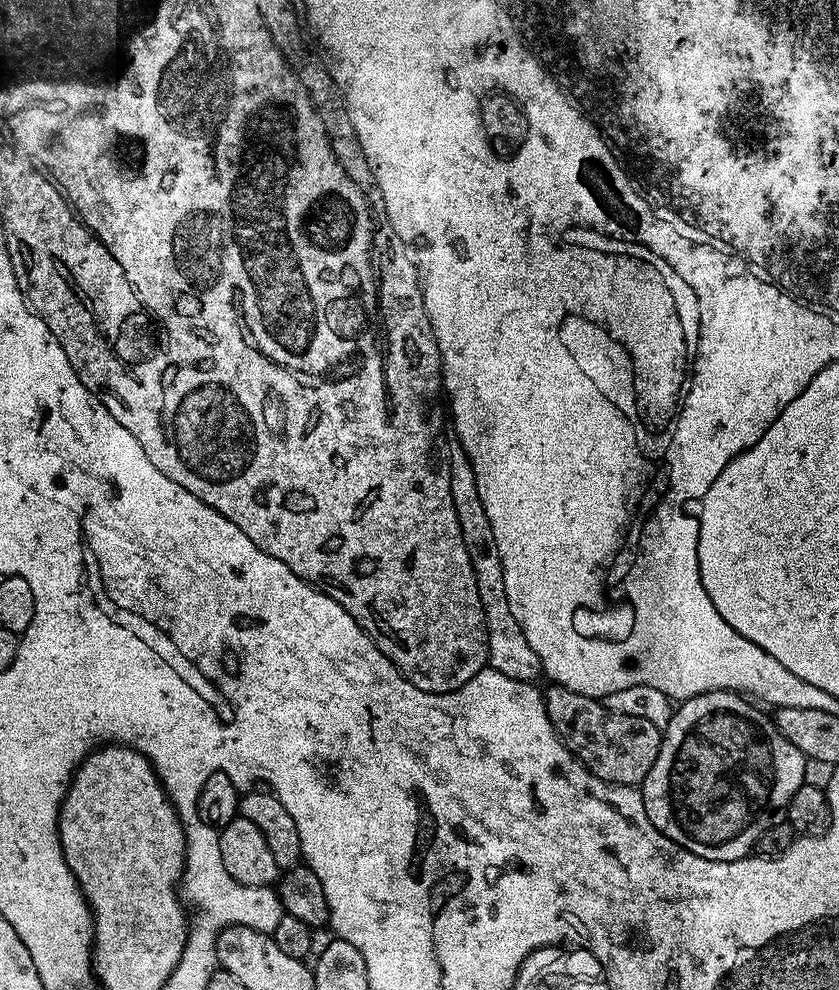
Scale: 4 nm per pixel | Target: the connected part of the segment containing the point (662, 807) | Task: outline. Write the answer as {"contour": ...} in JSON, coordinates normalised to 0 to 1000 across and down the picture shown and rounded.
{"contour":[[[843,699],[841,701],[832,701],[827,705],[814,708],[802,718],[795,735],[790,736],[789,746],[787,748],[787,757],[784,758],[784,766],[779,766],[779,774],[775,774],[775,782],[770,782],[765,793],[768,801],[768,817],[775,826],[775,830],[783,836],[790,844],[799,846],[808,855],[813,855],[818,859],[822,859],[827,863],[832,863],[843,869],[886,869],[901,857],[901,847],[905,846],[919,832],[926,831],[925,824],[936,819],[942,810],[942,806],[946,806],[946,798],[956,795],[958,790],[958,770],[961,765],[956,762],[956,758],[951,758],[951,754],[946,754],[946,749],[942,749],[942,745],[937,745],[927,736],[925,736],[925,728],[919,722],[915,723],[909,719],[909,714],[902,713],[895,706],[888,705],[880,699]]]}

